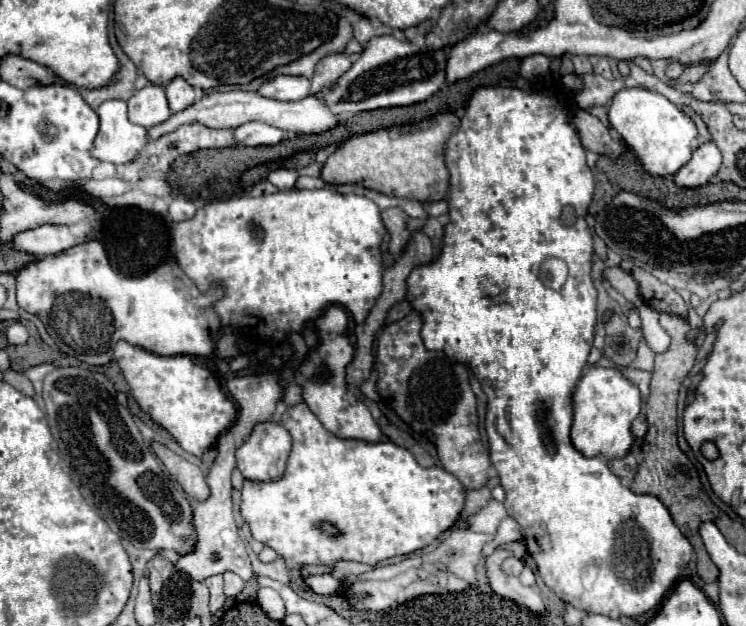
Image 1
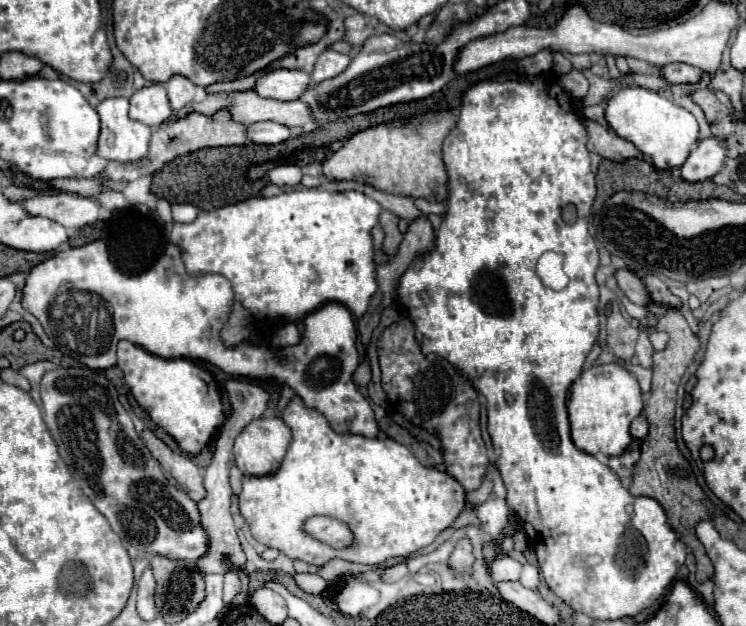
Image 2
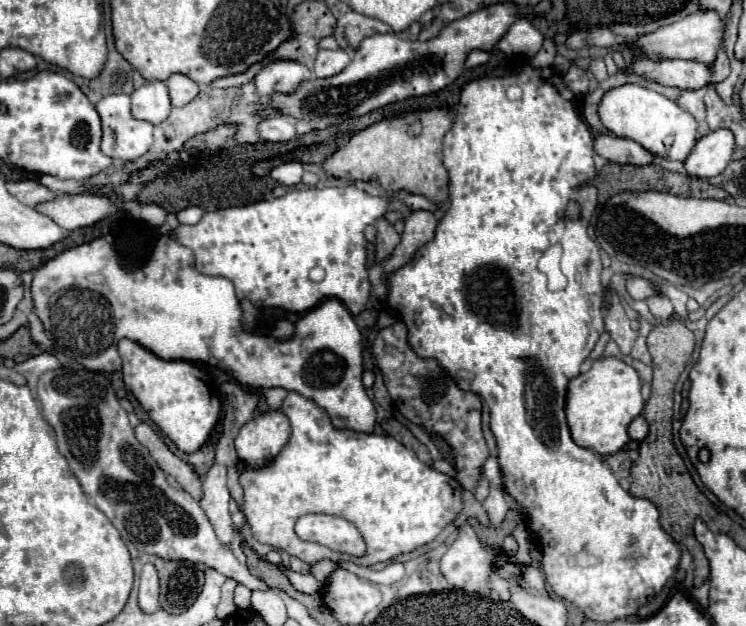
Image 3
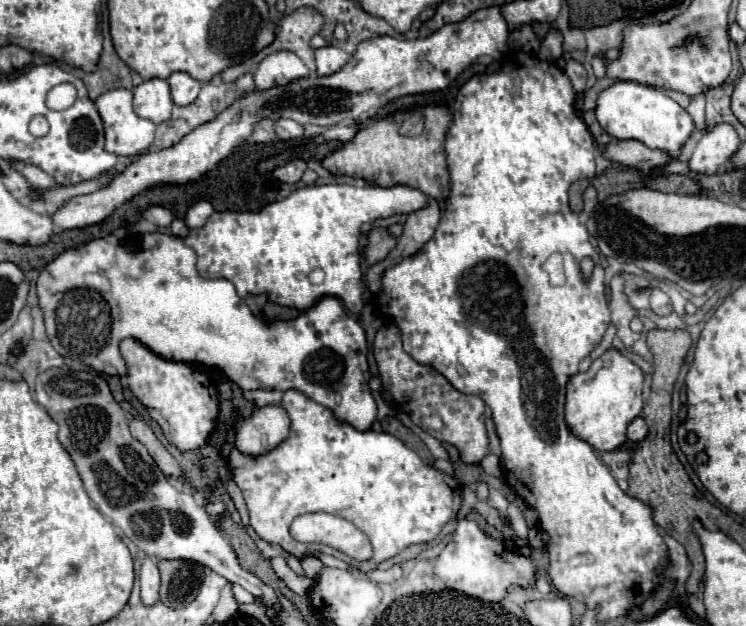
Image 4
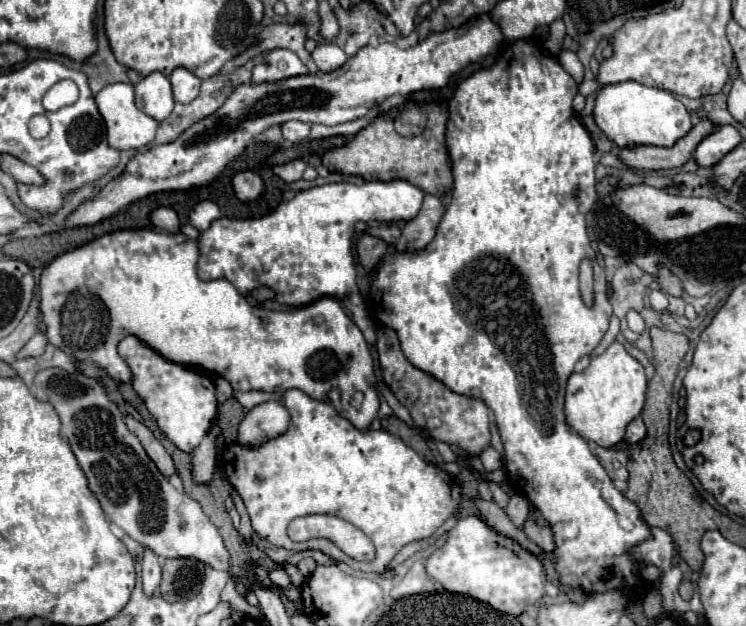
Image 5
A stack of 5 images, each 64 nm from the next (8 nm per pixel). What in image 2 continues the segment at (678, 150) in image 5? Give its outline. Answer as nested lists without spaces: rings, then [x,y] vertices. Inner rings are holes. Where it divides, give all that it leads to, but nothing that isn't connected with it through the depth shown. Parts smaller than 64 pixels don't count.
[[[582,118],[582,124],[588,132],[586,146],[588,146],[590,152],[600,154],[602,158],[608,158],[608,160],[616,160],[616,162],[622,162],[626,158],[632,158],[632,156],[640,154],[638,148],[632,142],[612,134],[604,126],[600,126],[598,122],[594,122],[590,118]]]

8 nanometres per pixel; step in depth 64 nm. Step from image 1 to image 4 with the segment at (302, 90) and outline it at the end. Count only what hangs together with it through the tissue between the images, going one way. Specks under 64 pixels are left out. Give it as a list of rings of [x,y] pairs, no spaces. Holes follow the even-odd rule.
[[[274,52],[266,56],[258,70],[254,72],[254,82],[258,90],[268,90],[272,86],[286,86],[296,78],[310,76],[304,62],[292,52]]]

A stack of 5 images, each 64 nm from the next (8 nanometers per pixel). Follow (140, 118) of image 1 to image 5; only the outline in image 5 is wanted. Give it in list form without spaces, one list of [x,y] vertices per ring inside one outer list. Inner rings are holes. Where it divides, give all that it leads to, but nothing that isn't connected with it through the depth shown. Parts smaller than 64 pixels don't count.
[[[154,72],[142,78],[134,90],[136,90],[136,106],[140,106],[144,114],[156,118],[158,122],[168,118],[174,106],[174,96],[170,80],[164,74]]]

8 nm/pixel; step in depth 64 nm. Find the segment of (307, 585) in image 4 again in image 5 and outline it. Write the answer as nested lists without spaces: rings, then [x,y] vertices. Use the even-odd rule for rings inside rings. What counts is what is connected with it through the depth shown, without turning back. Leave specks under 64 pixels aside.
[[[282,564],[282,566],[276,566],[276,568],[270,572],[270,580],[272,580],[276,586],[280,586],[280,588],[294,588],[290,576],[288,576],[286,570],[284,570],[284,564]]]

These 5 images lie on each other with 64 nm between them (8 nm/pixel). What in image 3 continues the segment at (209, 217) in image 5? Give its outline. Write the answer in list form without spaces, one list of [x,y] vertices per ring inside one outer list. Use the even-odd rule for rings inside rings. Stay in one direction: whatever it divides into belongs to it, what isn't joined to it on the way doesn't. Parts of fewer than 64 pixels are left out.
[[[188,206],[188,208],[184,208],[176,214],[180,224],[196,224],[202,216],[204,216],[204,210],[198,208],[198,206]]]

